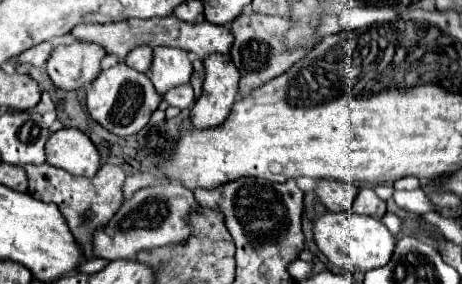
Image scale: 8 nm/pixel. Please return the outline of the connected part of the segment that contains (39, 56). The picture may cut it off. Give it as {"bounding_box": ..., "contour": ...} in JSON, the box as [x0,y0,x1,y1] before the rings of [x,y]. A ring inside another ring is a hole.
{"bounding_box":[18,42,54,68],"contour":[[[44,42],[44,44],[38,44],[38,46],[30,48],[30,50],[24,50],[18,56],[18,60],[20,60],[20,64],[32,64],[32,66],[40,68],[40,66],[46,64],[46,60],[52,54],[52,50],[54,50],[54,44],[52,42]]]}

